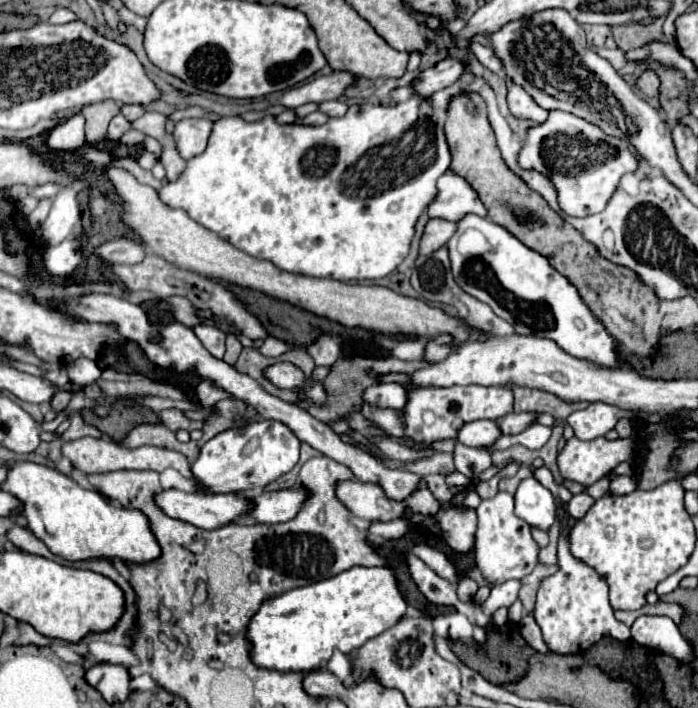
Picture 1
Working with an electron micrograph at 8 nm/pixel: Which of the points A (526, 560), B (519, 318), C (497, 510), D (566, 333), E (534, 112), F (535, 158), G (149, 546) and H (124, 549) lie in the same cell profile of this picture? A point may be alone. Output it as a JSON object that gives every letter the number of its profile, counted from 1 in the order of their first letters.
{"A":1,"B":2,"C":1,"D":2,"E":3,"F":4,"G":5,"H":5}

